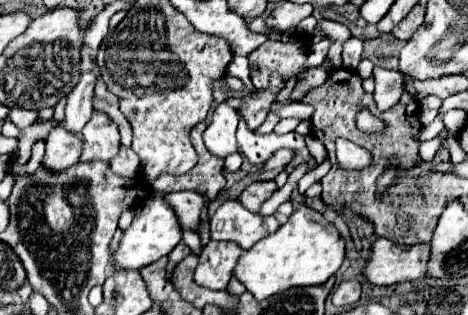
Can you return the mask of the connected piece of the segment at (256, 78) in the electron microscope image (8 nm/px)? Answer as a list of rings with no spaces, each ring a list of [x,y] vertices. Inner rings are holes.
[[[300,37],[294,43],[292,41],[288,41],[288,43],[266,41],[264,45],[260,45],[256,49],[256,53],[252,53],[252,59],[258,65],[258,69],[252,73],[252,83],[258,91],[268,87],[272,73],[282,75],[284,81],[288,81],[292,77],[292,71],[298,71],[296,77],[300,77],[308,71],[308,67],[304,67],[304,63],[308,59],[306,39]]]

